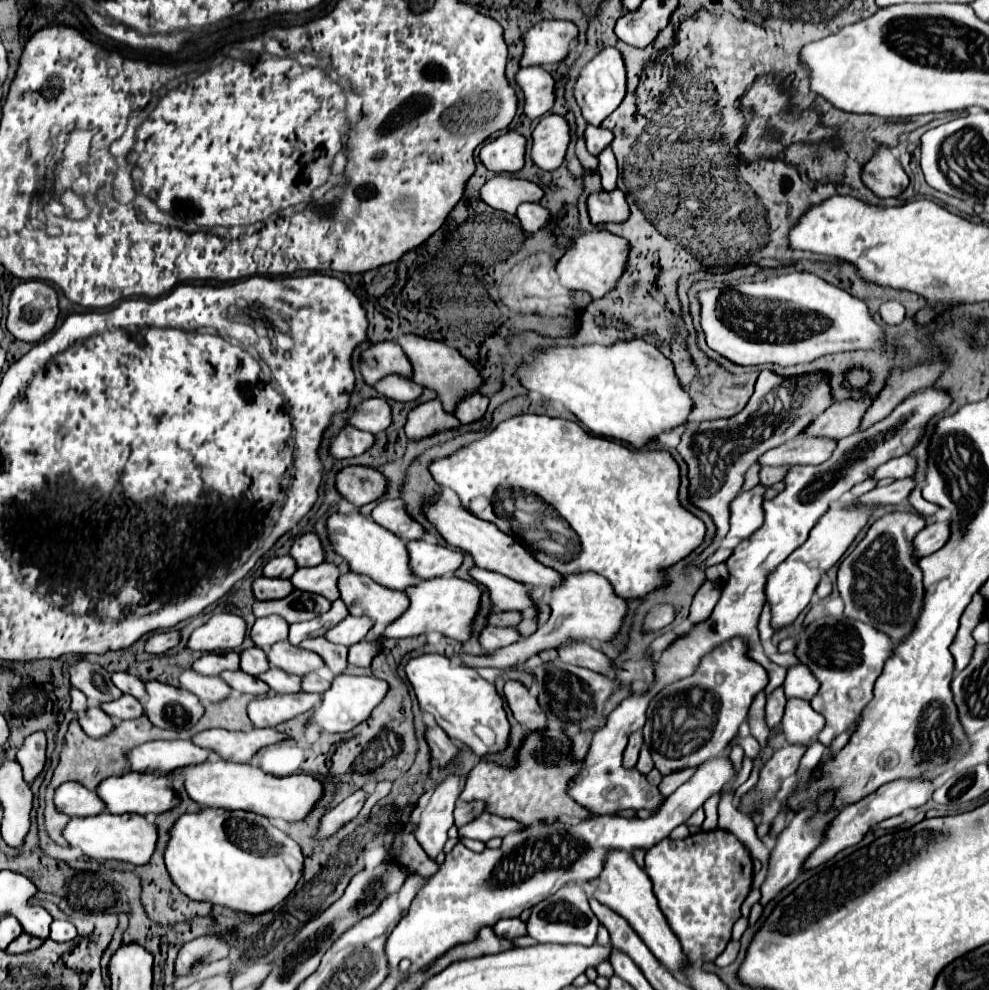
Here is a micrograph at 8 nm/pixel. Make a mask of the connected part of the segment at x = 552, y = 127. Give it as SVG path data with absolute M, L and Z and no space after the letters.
M544 115L532 133L532 161L544 169L554 171L564 163L566 149L570 143L570 125L560 115Z

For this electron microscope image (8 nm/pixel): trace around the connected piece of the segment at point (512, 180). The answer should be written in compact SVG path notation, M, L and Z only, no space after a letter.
M494 177L480 189L482 201L490 207L516 215L518 205L522 203L540 203L544 191L526 179L518 177Z

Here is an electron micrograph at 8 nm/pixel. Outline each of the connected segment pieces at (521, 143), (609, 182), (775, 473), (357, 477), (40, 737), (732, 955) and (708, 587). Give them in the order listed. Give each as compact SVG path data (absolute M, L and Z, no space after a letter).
M508 131L482 147L480 161L492 173L518 173L524 167L524 155L526 139L516 131Z
M606 147L606 151L602 151L602 155L598 159L600 159L598 171L602 175L602 187L606 191L614 191L618 187L616 185L616 181L618 181L618 169L616 169L616 157L614 157L612 149Z
M782 465L782 467L762 467L762 471L760 471L760 483L774 485L774 483L778 483L778 481L784 479L784 475L786 475L788 469L790 469L788 465Z
M346 467L338 473L336 487L350 503L362 507L366 503L378 501L386 493L388 479L376 469Z
M42 731L26 737L24 745L18 749L18 763L24 769L24 779L32 783L46 765L46 735Z
M730 941L728 943L728 947L726 947L726 951L714 961L718 967L726 967L726 965L730 965L736 957L738 957L738 951L740 951L740 943L736 943L736 941Z
M706 581L700 591L696 593L694 601L692 601L692 609L690 609L690 621L692 623L702 623L710 617L714 605L718 603L722 595L722 585L720 583L712 583L712 581Z

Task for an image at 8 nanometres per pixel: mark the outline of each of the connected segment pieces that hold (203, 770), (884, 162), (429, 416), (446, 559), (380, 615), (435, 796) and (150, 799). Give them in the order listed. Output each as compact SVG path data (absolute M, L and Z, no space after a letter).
M224 759L206 761L202 765L180 769L172 777L178 777L178 775L184 775L184 785L188 795L202 807L244 809L244 811L264 815L268 819L286 819L290 823L304 821L324 795L324 783L320 779L314 779L312 775L296 773L288 777L276 777L276 775L264 773L258 767L230 763Z
M880 147L878 153L864 165L862 181L876 197L888 199L900 195L908 187L908 175L900 167L892 149Z
M434 399L412 409L408 413L408 421L404 429L410 441L422 441L426 437L432 437L434 433L456 427L460 427L460 421L454 415L448 415L438 403L438 399Z
M410 541L410 567L420 579L434 579L434 577L448 577L462 565L464 555L452 547L432 545L426 541Z
M344 571L340 577L340 595L350 615L366 615L384 627L394 623L408 609L408 595L372 583L366 575Z
M454 775L444 779L434 789L428 805L420 813L420 821L416 825L414 837L430 859L434 859L442 851L448 839L446 831L454 825L452 811L458 799L458 785L460 785L460 779Z
M128 771L122 777L108 777L106 781L100 783L96 793L106 803L106 809L110 813L140 813L140 815L154 813L158 815L158 813L174 809L180 803L176 791L172 789L170 777L158 777L158 775L134 773L134 771Z

